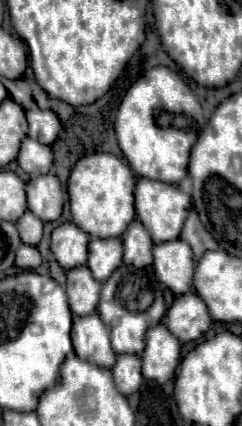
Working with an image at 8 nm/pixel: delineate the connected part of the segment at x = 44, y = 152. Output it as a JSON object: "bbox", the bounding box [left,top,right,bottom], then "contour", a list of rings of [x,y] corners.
{"bbox":[16,138,54,176],"contour":[[[26,138],[20,146],[20,154],[16,160],[24,172],[28,172],[30,176],[40,176],[44,172],[50,172],[54,164],[54,154],[50,146],[44,146],[38,140]]]}

